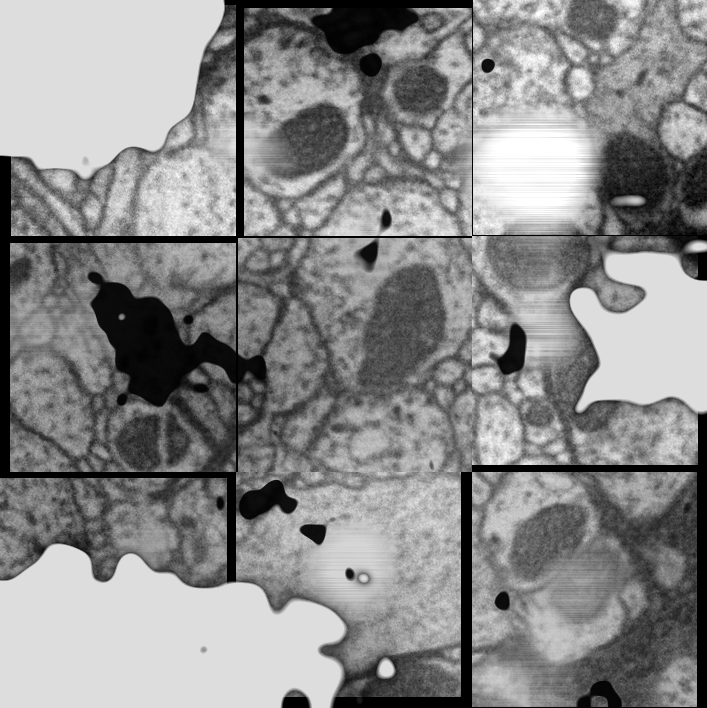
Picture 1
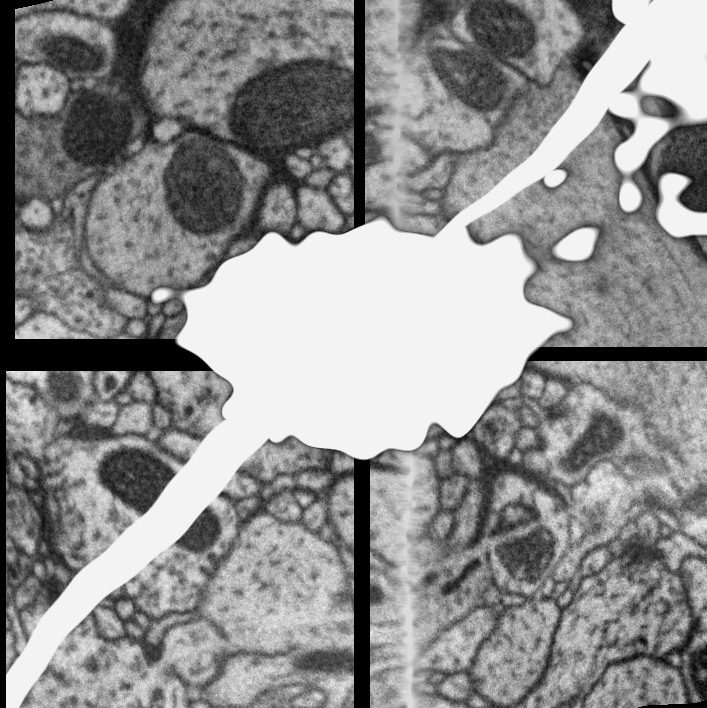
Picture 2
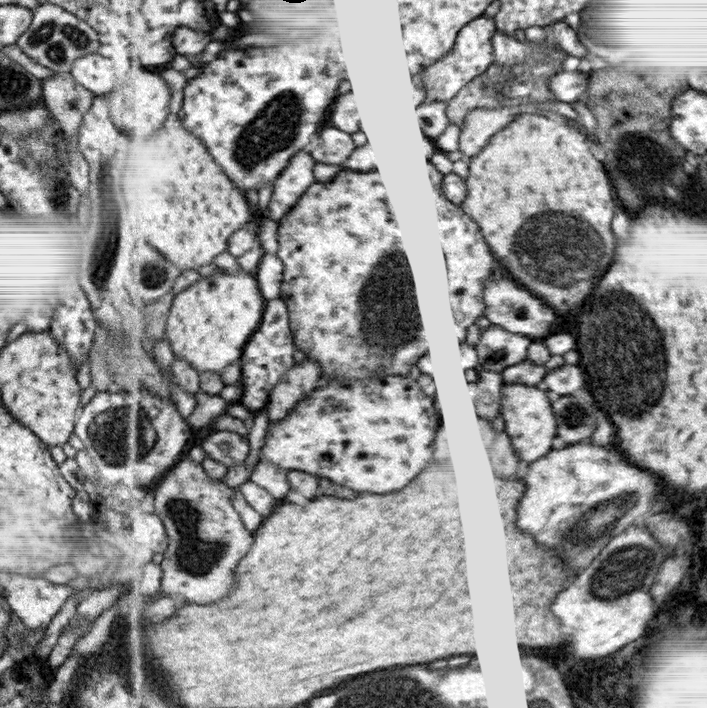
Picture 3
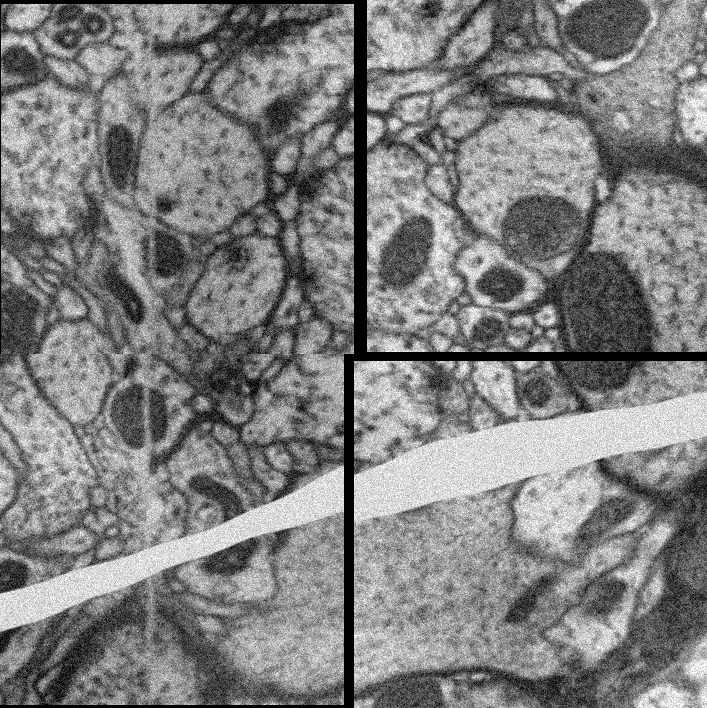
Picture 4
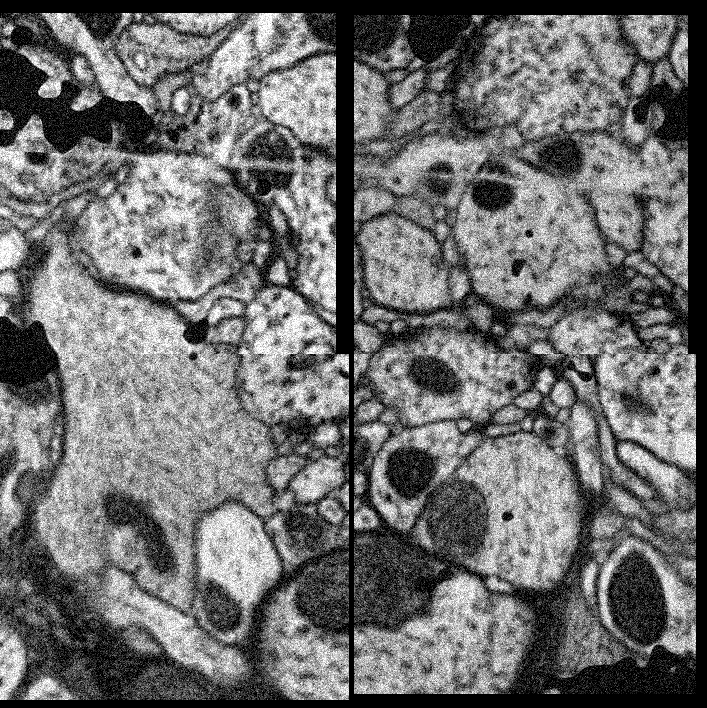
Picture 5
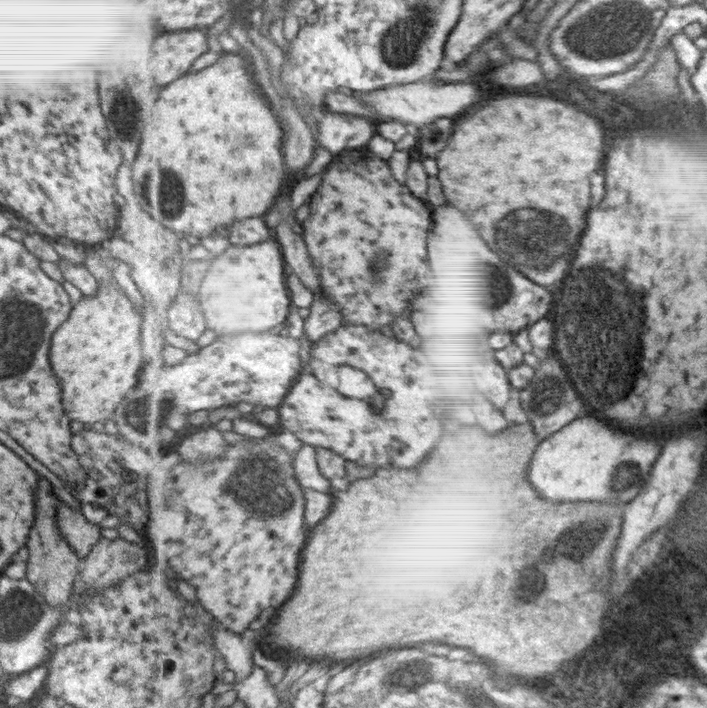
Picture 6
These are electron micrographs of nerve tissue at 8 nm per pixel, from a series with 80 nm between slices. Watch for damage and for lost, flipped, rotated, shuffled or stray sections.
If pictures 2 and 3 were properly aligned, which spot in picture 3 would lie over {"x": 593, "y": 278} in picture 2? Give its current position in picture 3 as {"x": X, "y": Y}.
{"x": 329, "y": 587}

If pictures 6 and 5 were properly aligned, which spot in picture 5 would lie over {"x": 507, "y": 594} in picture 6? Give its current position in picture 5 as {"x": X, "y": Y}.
{"x": 116, "y": 488}

